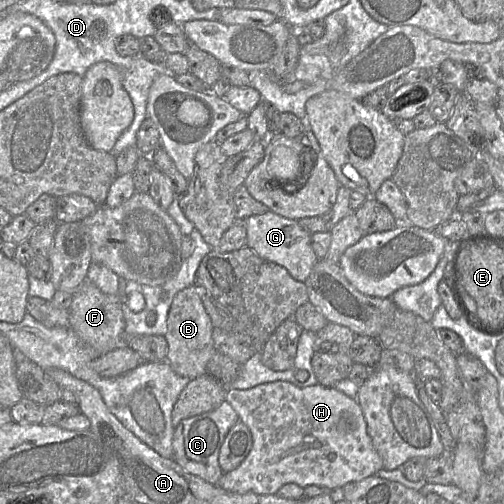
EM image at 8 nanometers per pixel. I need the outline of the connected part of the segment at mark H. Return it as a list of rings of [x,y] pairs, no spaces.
[[[279,380],[246,390],[227,388],[225,400],[236,411],[239,420],[249,428],[253,445],[243,462],[219,479],[217,486],[222,489],[270,495],[276,494],[285,484],[295,483],[303,488],[317,485],[332,490],[373,476],[383,469],[382,459],[367,433],[366,421],[357,397],[348,397],[335,387],[324,387],[319,383],[298,387]]]

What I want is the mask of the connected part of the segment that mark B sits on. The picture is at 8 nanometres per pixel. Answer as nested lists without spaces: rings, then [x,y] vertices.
[[[194,285],[175,295],[168,314],[167,331],[164,335],[168,344],[166,361],[175,373],[189,379],[207,374],[207,364],[215,352],[212,338],[213,328],[211,319]]]

